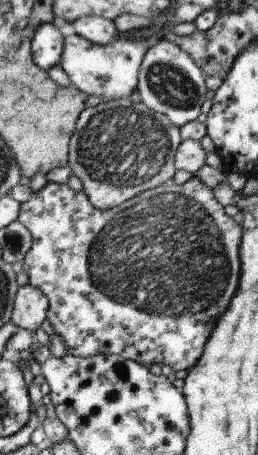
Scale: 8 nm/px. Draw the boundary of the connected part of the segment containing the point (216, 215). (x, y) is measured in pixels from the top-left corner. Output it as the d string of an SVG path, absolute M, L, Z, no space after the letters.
M193 176L186 182L176 185L165 182L158 187L140 192L129 200L106 211L93 208L85 193L72 191L66 184L47 183L42 189L32 192L28 201L20 204L16 218L28 231L31 237L29 250L22 258L22 270L28 274L28 283L38 288L48 300L46 319L53 326L54 334L61 336L67 354L76 357L92 357L93 355L117 355L121 360L127 359L149 368L151 364L162 366L167 364L173 371L187 370L201 356L201 348L215 326L215 320L225 310L229 299L237 288L240 262L238 255L240 226L223 212L223 207L215 200L212 190L201 180Z

